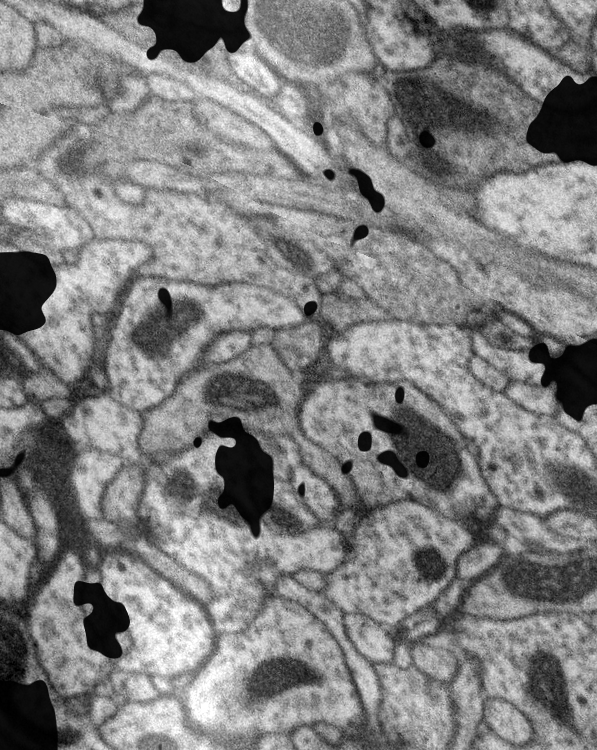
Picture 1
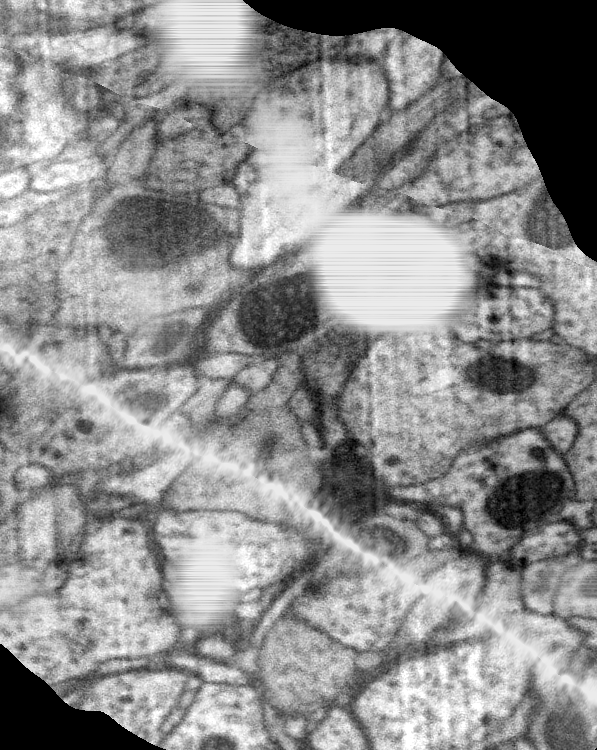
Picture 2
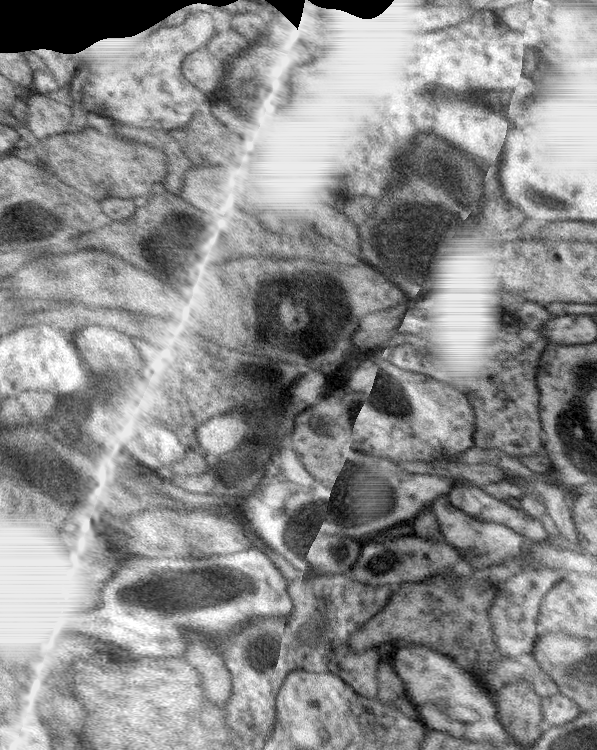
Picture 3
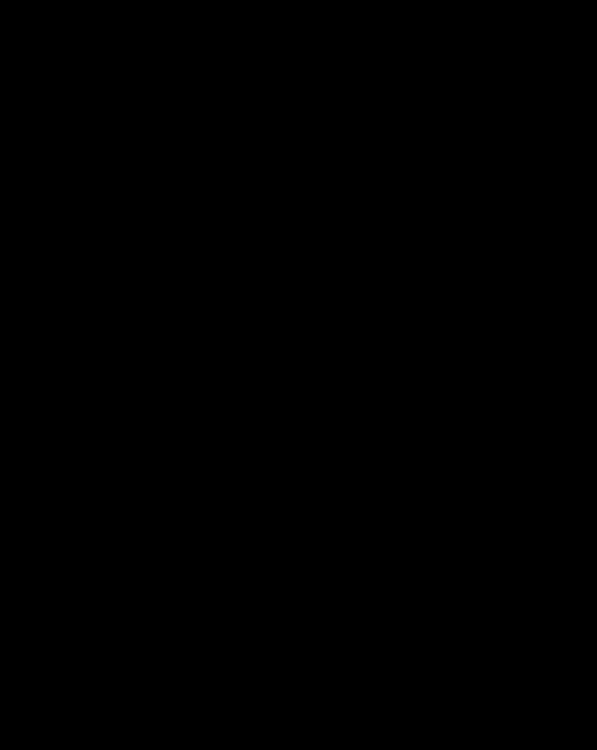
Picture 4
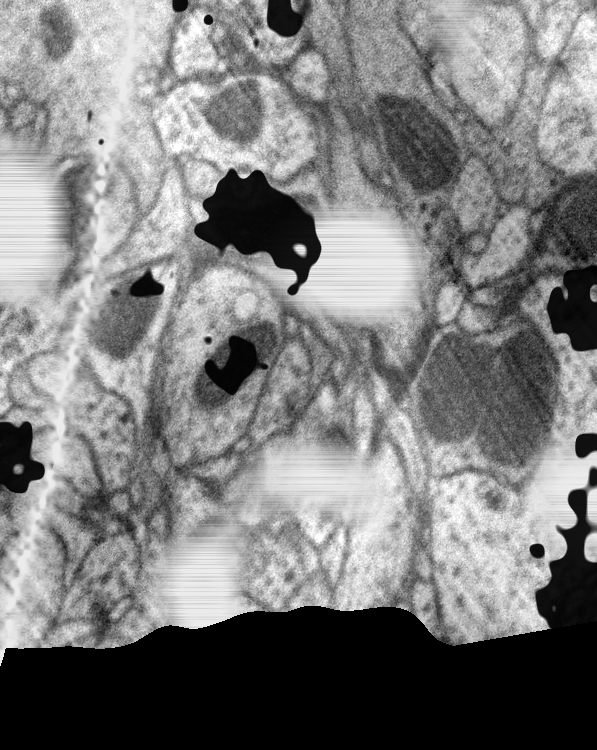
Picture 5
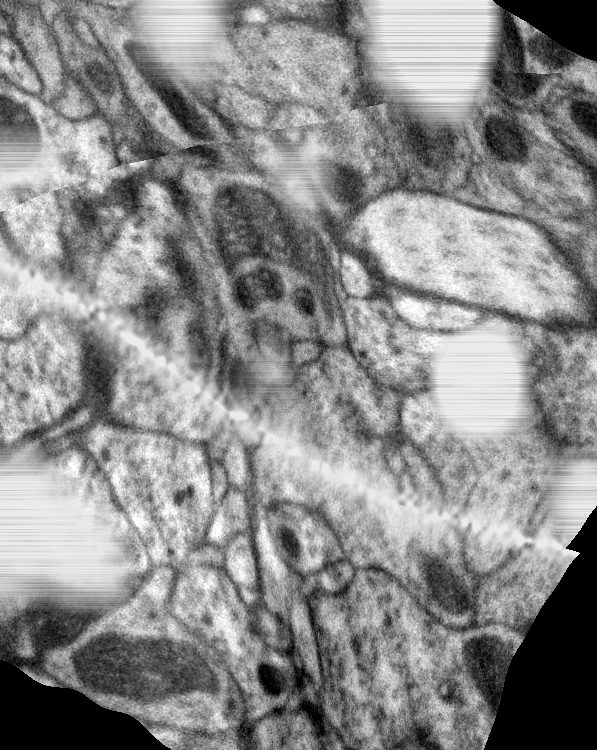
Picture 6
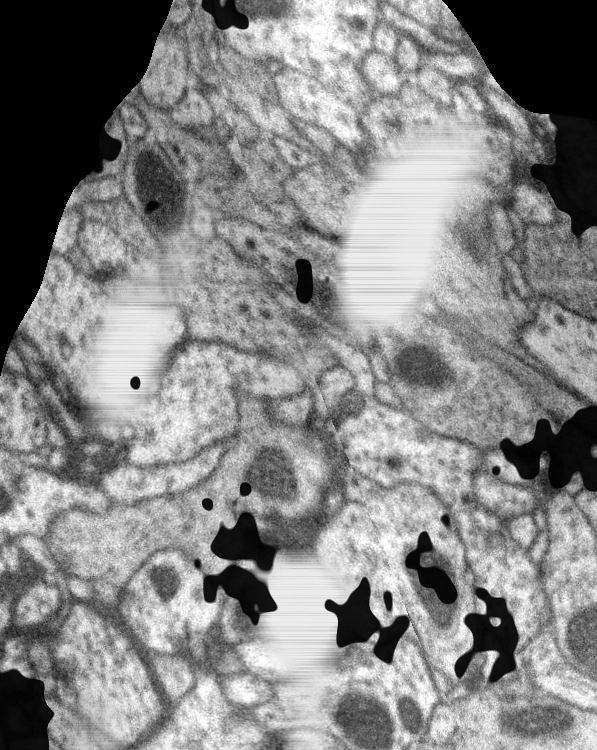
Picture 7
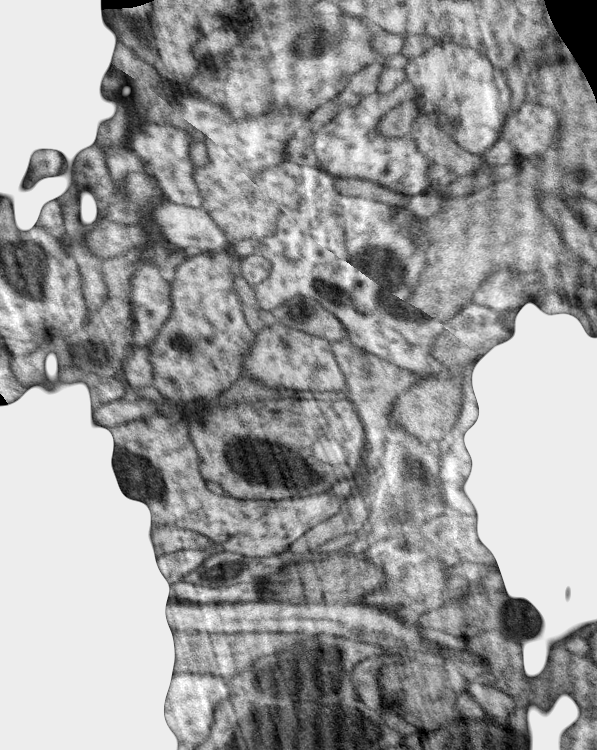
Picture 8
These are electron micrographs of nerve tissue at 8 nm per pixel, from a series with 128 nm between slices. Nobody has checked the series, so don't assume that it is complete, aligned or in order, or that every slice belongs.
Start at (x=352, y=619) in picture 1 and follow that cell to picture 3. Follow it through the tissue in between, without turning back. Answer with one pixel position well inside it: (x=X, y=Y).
(x=452, y=704)

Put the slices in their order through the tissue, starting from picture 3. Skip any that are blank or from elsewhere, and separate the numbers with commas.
3, 5, 8, 1, 7, 2, 6

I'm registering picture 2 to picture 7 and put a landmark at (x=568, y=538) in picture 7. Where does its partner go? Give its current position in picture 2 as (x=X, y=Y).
(x=478, y=239)

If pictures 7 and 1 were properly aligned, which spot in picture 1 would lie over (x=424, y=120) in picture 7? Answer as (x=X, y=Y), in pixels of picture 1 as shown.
(x=281, y=9)

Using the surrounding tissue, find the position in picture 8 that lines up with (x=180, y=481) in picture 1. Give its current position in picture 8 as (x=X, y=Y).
(x=381, y=277)

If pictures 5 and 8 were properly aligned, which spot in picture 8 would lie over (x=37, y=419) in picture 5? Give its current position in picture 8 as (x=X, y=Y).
(x=200, y=269)

